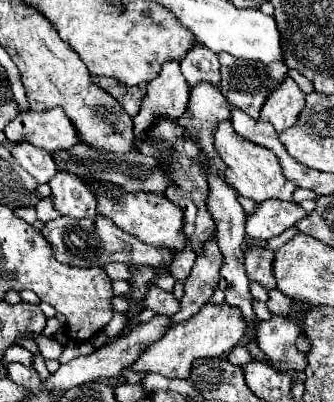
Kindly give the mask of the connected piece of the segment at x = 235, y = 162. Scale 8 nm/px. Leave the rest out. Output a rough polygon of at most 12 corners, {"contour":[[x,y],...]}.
{"contour":[[220,121],[218,175],[242,197],[292,201],[272,151]]}

